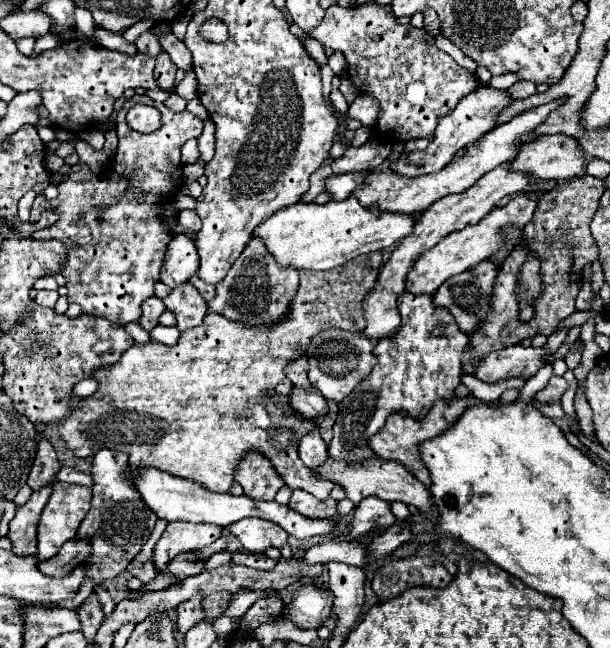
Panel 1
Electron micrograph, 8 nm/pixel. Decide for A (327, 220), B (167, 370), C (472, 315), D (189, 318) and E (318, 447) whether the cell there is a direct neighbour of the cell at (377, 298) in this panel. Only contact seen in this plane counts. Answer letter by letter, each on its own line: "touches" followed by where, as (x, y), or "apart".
A: touches (409, 233)
B: touches (366, 297)
C: apart
D: apart
E: apart

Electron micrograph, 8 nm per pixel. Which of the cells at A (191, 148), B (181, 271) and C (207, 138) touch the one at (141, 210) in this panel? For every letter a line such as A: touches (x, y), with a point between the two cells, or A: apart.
A: touches (182, 146)
B: touches (166, 256)
C: touches (202, 129)

